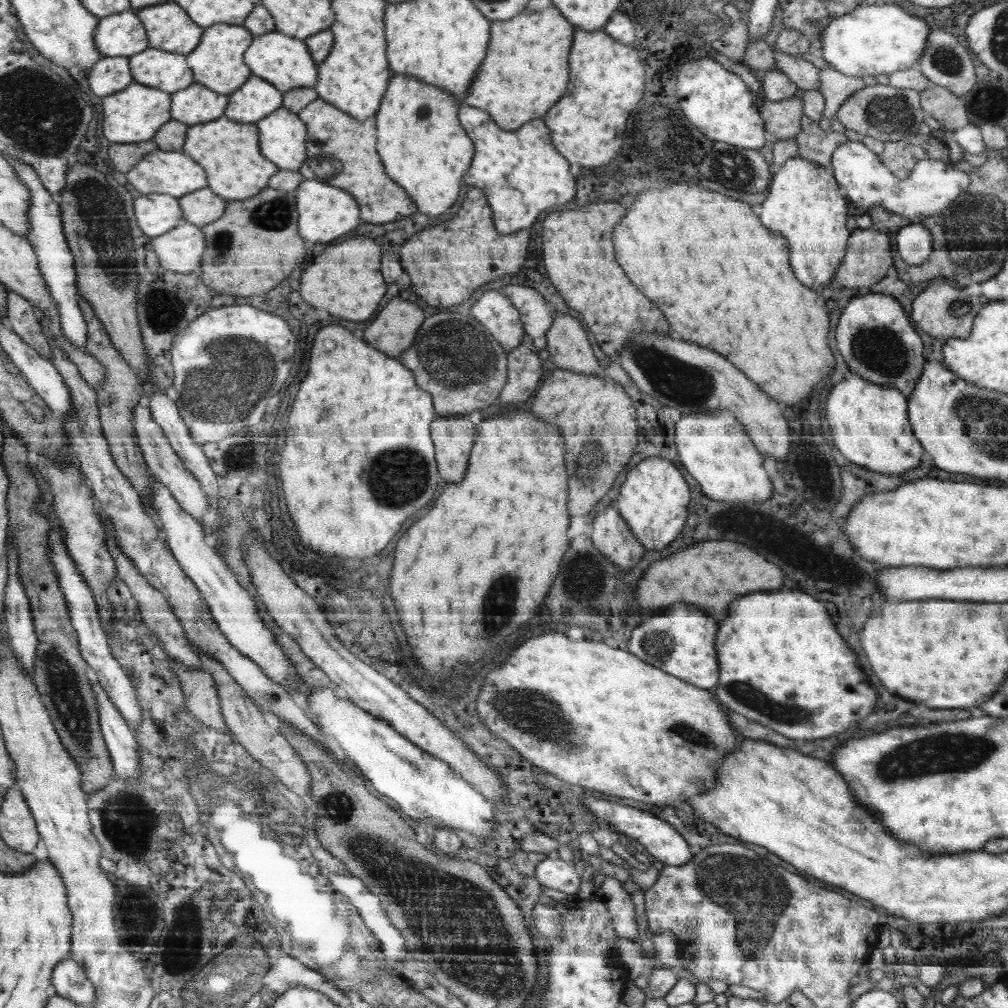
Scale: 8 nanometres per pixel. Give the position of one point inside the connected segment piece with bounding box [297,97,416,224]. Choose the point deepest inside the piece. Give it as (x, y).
(345, 148)

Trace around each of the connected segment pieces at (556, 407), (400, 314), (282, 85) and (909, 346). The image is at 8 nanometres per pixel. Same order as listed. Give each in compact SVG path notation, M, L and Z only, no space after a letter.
M557 368L550 377L544 380L536 400L532 402L532 414L540 416L540 420L560 426L564 432L564 440L568 440L568 484L572 484L572 516L586 516L598 500L602 500L612 482L622 472L622 466L630 460L636 448L636 410L632 408L632 400L616 381L606 382L602 375L582 374Z
M394 298L364 330L364 340L380 348L380 352L388 352L388 356L398 356L412 346L422 322L425 322L424 312L416 303Z
M277 30L262 36L254 36L251 46L244 53L244 60L256 76L270 81L280 92L288 92L293 88L315 88L319 80L319 67L311 57L306 41L296 37L286 36Z
M863 291L844 308L836 326L838 352L850 366L850 372L874 384L896 388L910 396L924 371L922 340L910 324L902 306L890 295Z

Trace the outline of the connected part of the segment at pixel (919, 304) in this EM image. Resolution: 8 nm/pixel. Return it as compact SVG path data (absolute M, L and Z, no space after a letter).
M934 282L913 301L912 320L926 334L944 341L950 338L968 338L974 327L976 316L986 305L977 284L964 289L954 289L945 282Z

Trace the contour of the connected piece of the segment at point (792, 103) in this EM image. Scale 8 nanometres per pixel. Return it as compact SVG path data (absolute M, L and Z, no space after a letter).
M791 96L778 102L763 99L760 112L773 140L788 140L801 131L802 99Z

